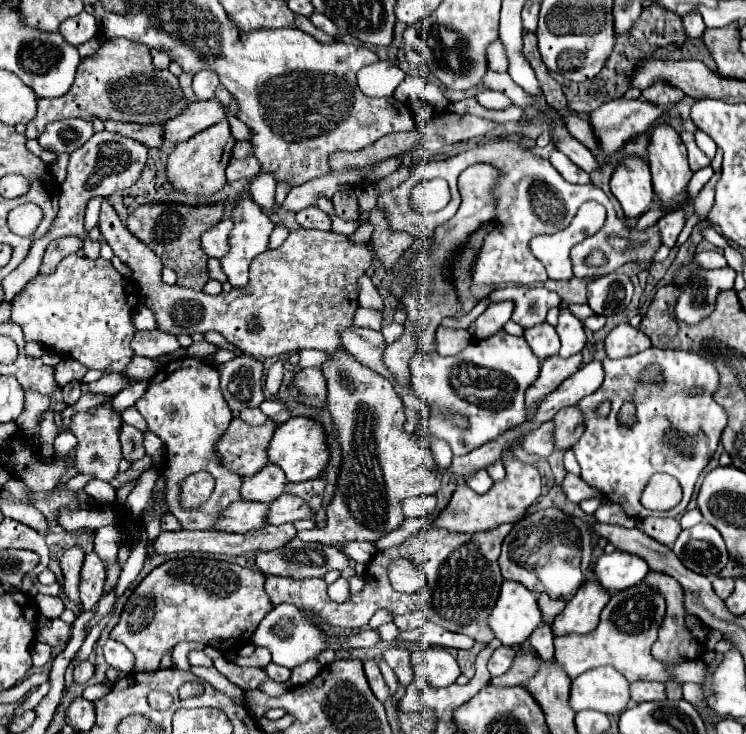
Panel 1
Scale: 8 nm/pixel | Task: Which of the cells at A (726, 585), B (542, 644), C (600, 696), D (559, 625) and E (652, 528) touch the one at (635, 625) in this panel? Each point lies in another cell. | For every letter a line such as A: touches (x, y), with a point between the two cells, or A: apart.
A: apart
B: touches (554, 647)
C: touches (603, 666)
D: touches (592, 629)
E: apart

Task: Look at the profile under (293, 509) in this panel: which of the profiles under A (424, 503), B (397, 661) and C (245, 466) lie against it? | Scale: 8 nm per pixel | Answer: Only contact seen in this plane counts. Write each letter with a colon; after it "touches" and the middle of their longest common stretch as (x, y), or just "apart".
A: apart
B: apart
C: apart

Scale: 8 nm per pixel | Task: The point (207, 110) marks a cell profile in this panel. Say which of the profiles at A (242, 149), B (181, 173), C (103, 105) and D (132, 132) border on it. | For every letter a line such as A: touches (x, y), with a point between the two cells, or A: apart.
A: apart
B: touches (196, 133)
C: touches (178, 116)
D: touches (161, 136)

